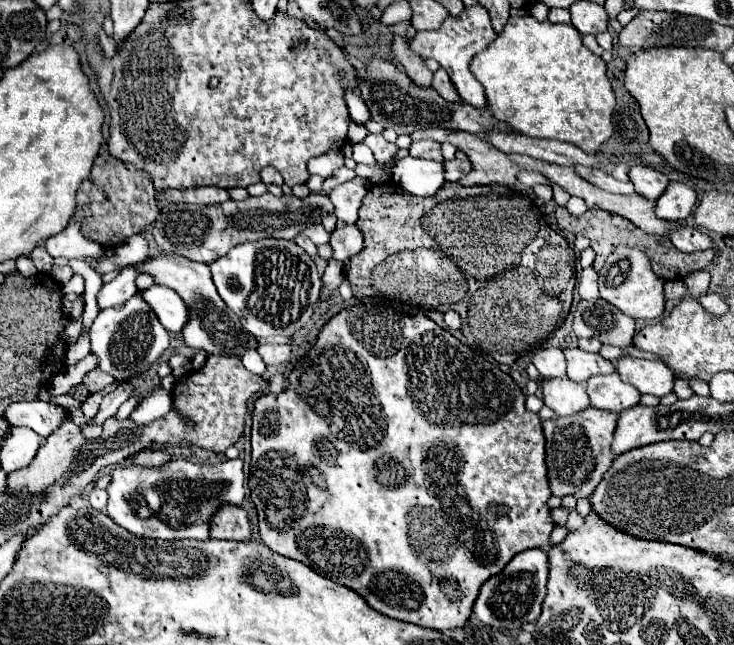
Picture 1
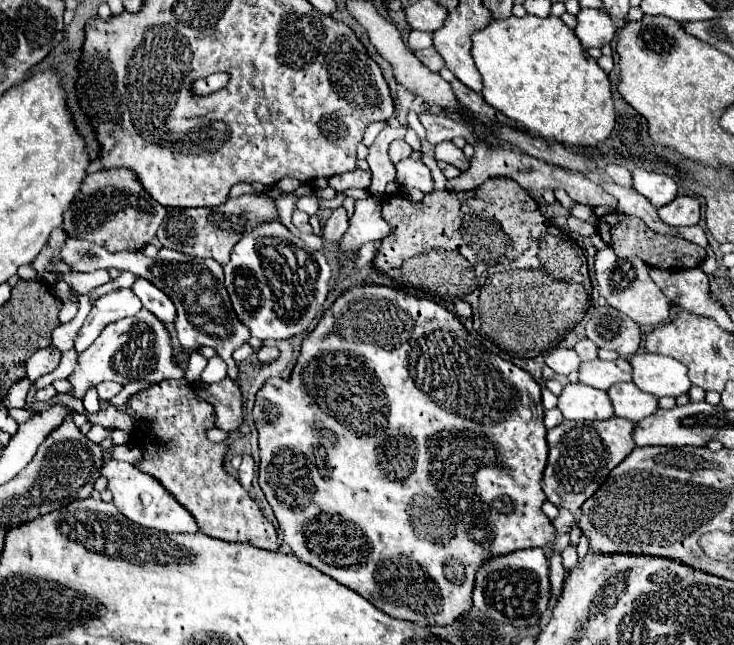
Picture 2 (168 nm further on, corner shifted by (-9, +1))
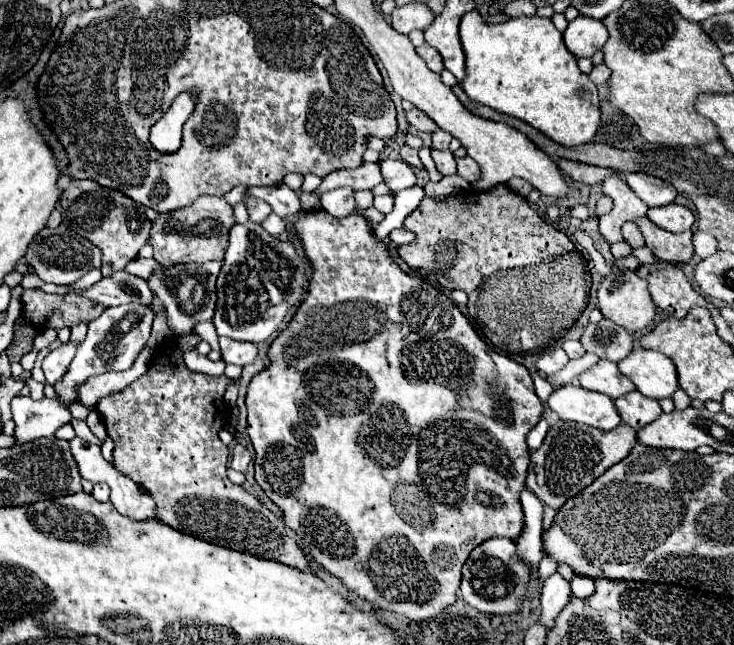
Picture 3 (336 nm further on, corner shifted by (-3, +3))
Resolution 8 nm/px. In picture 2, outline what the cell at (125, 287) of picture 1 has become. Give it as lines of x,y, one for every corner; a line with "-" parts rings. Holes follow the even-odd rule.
119,288
119,290
107,292
101,298
97,298
93,310
85,318
85,324
75,338
75,350
77,352
87,350
89,344
101,334
101,330
107,324
137,314
137,310
141,310
141,306
143,306
141,300
135,296
135,292
131,288

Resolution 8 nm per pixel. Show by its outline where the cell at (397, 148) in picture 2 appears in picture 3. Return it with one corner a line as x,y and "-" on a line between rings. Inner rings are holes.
401,146
399,156
401,156
401,160
405,160
409,166
419,168
419,170
423,168
423,164
421,164
421,160
419,160
419,156
417,156
417,150
415,150
415,148
411,148
411,146

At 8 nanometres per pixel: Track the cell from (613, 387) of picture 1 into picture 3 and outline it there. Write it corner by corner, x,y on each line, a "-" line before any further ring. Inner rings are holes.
637,390
629,392
627,396
621,396
619,400
615,400
615,406
617,406
623,422
629,424
635,430
651,424
663,412
661,406
659,406
659,400
647,398

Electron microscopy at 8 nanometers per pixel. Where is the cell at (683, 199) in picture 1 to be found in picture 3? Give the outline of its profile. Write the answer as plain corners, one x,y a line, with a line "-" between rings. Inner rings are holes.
669,204
669,206
659,206
659,208
649,208
647,218
667,230
667,232
685,232
691,230
695,218
687,206
681,204

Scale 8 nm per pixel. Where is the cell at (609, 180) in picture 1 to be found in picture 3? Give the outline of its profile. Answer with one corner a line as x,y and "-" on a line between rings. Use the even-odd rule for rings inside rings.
639,218
637,226
645,236
645,244
661,262
687,264
693,258
691,232
681,232
681,234
663,232
661,228
655,228
655,224
651,224
651,220
647,218

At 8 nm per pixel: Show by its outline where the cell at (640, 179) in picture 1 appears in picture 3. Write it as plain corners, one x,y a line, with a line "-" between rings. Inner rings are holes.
627,174
627,184
629,188
649,206
649,208
655,208
655,206
667,206
671,202
675,202
677,198
677,190
657,178
657,176
649,176
649,174

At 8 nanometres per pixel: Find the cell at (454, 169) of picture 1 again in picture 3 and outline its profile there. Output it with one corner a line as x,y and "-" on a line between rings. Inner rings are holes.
431,150
431,156
433,156
433,162
435,162
437,170
443,176
449,176
449,174
457,172
457,164
455,164
455,158
453,158
451,150

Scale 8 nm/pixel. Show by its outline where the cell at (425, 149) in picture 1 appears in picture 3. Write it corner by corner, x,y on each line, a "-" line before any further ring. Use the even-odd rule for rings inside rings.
465,156
463,160
457,160
457,174
461,178
465,178
469,184
473,184
473,182
477,182
481,178
479,164
473,158
469,158
469,156

